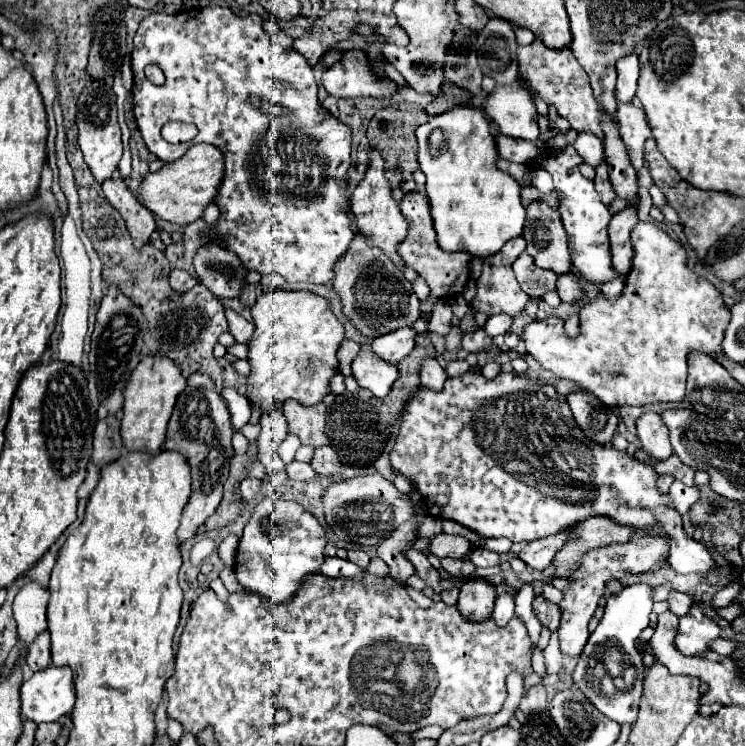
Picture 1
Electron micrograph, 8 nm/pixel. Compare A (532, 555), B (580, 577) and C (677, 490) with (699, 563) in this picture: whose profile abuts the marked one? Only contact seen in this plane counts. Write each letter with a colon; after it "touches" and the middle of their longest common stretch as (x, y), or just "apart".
A: touches (550, 536)
B: touches (668, 543)
C: touches (673, 504)

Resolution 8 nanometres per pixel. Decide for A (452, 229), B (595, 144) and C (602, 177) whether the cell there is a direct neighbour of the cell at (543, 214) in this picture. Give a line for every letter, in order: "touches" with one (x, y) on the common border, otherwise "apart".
A: touches (524, 222)
B: apart
C: apart

